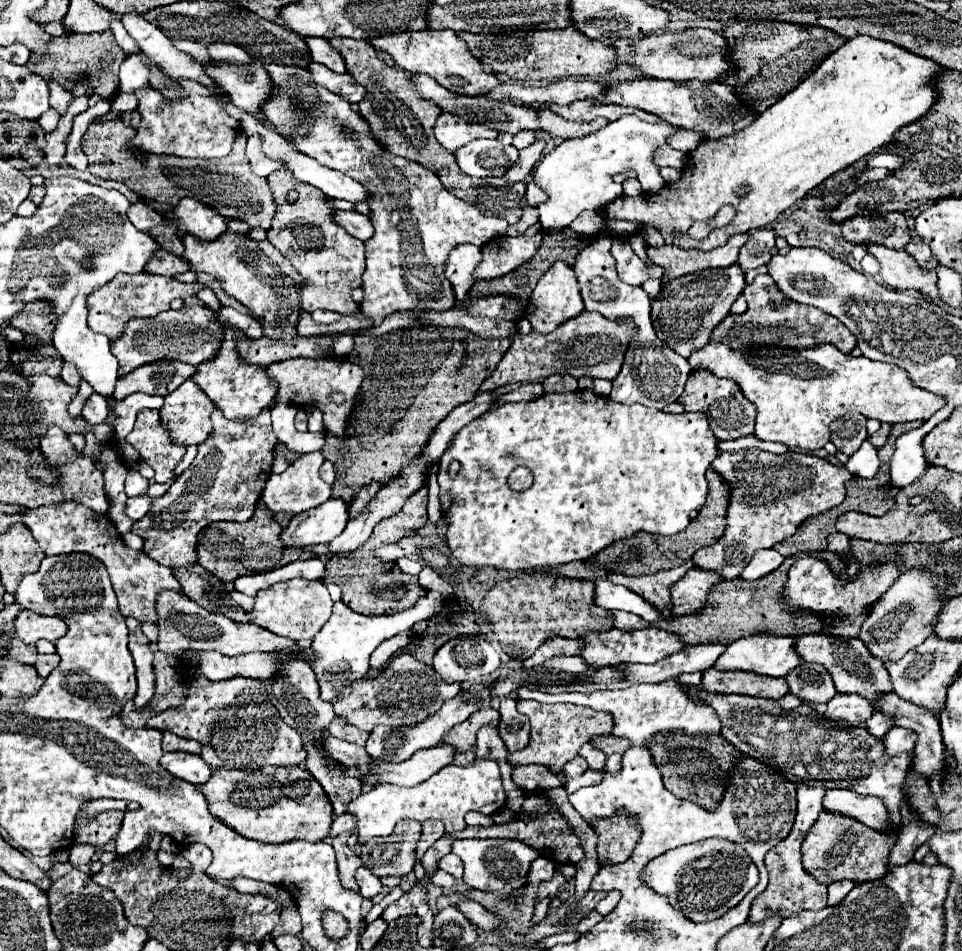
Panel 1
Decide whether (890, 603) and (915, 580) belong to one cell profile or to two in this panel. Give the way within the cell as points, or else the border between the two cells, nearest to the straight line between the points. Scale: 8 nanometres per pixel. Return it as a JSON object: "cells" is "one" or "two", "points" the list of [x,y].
{"cells":"one","points":[[901,594]]}

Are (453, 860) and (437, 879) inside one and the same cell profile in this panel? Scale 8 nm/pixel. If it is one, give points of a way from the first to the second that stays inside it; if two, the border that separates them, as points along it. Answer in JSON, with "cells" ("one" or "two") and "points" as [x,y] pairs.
{"cells":"two","points":[[438,868],[442,869],[443,871],[446,871],[447,873],[449,873],[449,875],[452,875],[456,880]]}

